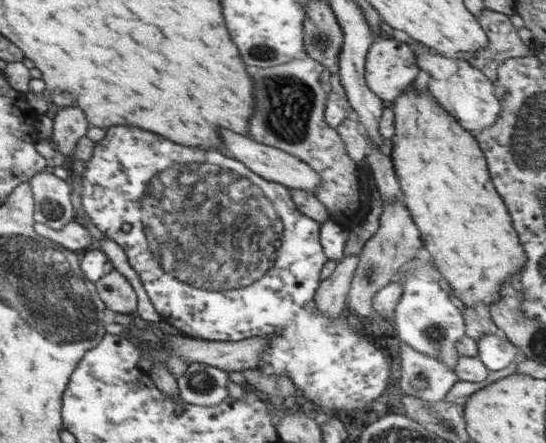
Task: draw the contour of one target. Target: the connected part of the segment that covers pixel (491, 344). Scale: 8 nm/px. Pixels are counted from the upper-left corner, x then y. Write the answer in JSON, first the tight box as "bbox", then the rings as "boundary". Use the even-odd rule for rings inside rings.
{"bbox":[478,335,517,372],"boundary":[[[482,335],[478,341],[478,359],[492,372],[508,367],[516,361],[517,346],[503,337]]]}

